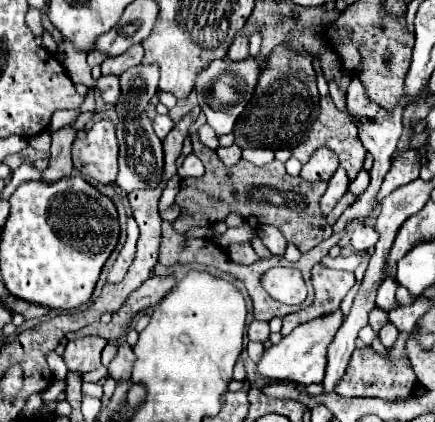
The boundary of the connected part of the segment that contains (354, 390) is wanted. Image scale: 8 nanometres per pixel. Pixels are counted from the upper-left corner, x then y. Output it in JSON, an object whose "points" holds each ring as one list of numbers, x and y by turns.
{"points":[[400,333,392,349,386,351,386,357,376,353,372,347,354,349,350,363,346,367,344,377,338,381,334,391,342,397,378,397,386,401,406,401,414,395,414,387,418,385,416,373,412,371,410,359,406,355,406,341,410,339,410,333]]}

